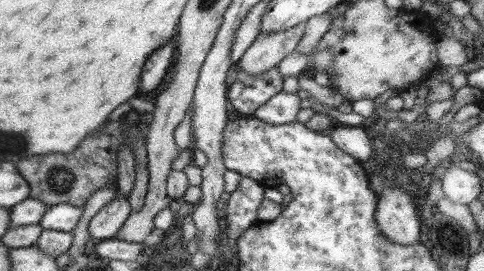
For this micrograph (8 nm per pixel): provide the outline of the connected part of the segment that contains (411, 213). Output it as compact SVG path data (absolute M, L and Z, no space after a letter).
M385 186L378 199L376 222L383 237L397 245L419 243L419 213L403 186Z

